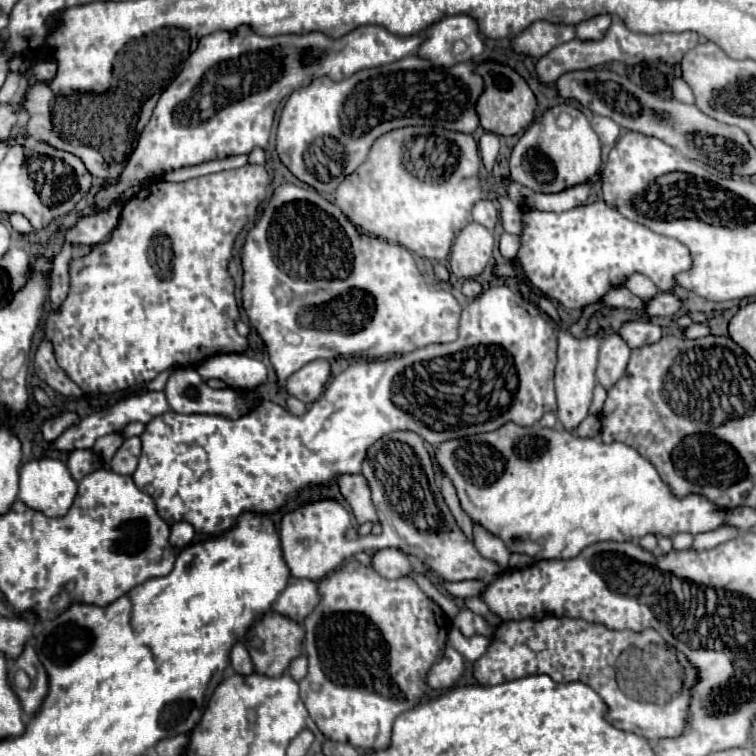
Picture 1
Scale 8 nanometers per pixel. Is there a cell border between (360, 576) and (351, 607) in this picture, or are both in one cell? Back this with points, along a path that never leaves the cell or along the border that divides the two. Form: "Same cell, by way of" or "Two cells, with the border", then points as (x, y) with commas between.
Same cell, by way of (355, 592)

